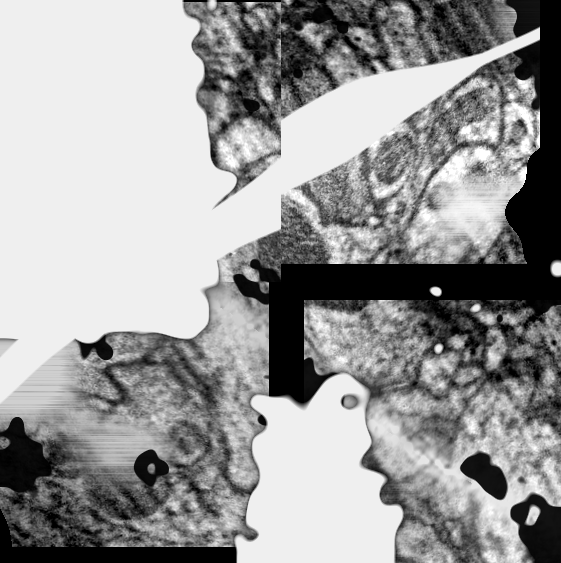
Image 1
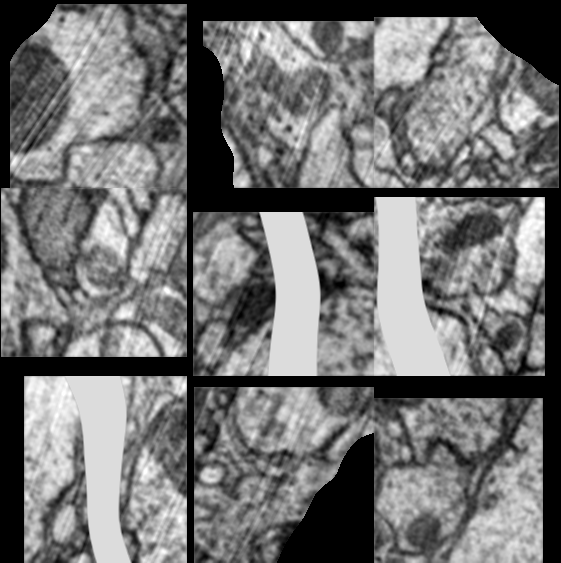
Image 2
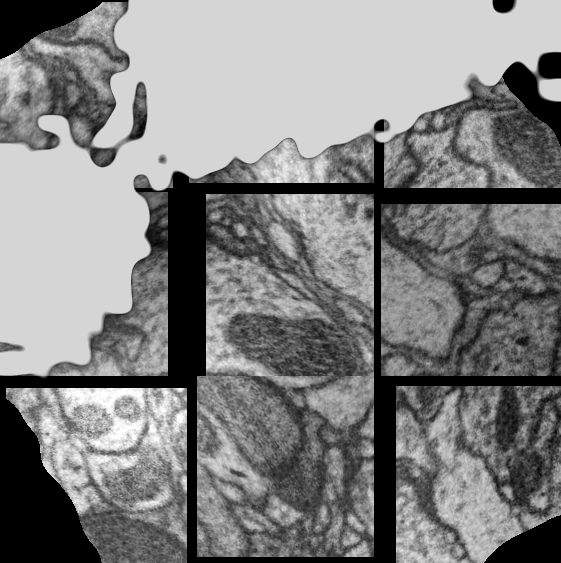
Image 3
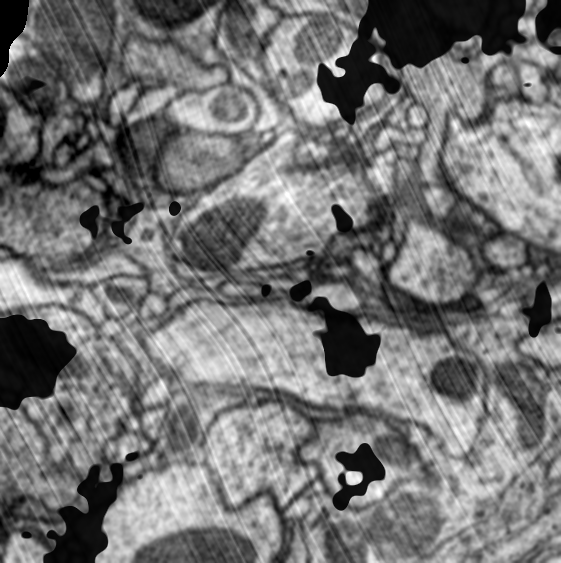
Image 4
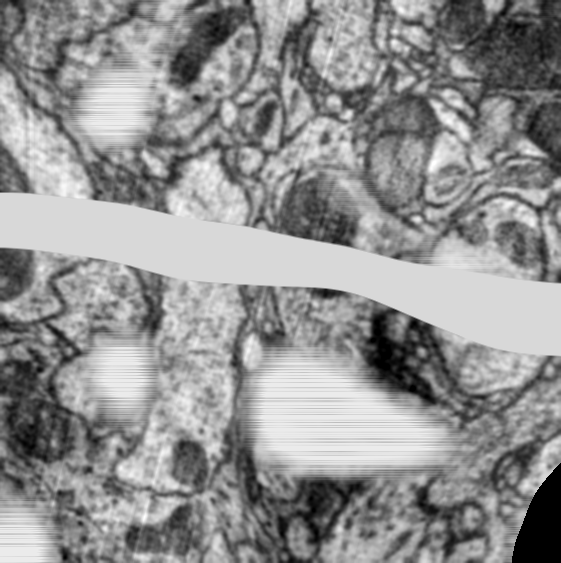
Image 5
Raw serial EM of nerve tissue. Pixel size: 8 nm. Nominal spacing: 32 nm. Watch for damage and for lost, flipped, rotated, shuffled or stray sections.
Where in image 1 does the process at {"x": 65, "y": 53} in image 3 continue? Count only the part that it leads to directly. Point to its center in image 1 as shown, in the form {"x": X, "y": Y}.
{"x": 413, "y": 542}

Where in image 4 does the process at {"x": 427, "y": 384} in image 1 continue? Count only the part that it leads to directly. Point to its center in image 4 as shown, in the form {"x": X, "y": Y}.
{"x": 378, "y": 173}

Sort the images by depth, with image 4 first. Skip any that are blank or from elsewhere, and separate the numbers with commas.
4, 5, 2, 3, 1

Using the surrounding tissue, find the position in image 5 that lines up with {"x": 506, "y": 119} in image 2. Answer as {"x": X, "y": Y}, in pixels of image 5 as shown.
{"x": 402, "y": 12}

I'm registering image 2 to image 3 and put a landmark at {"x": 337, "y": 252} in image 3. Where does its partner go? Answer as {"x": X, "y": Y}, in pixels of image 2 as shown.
{"x": 36, "y": 479}

